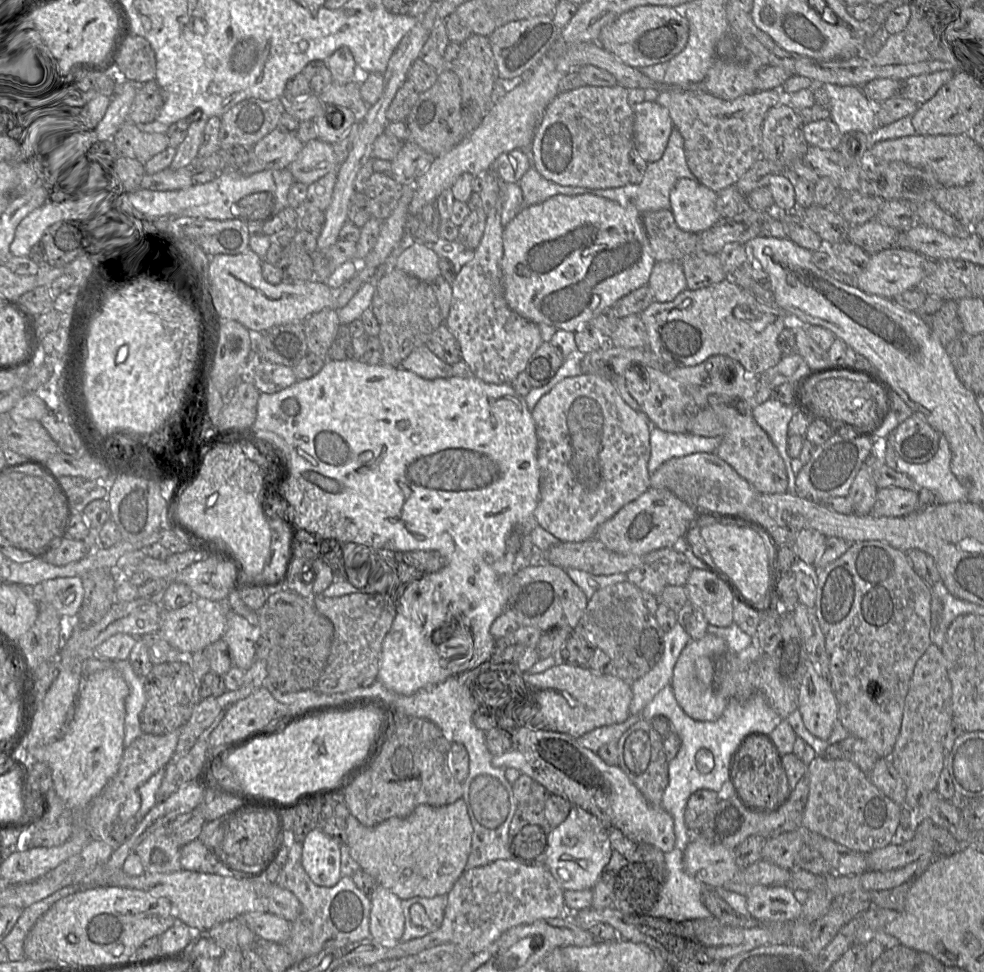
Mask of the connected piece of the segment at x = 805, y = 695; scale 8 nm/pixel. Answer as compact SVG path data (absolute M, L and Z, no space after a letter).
M807 660L798 690L798 709L808 731L827 740L838 720L838 704L829 680L822 677Z

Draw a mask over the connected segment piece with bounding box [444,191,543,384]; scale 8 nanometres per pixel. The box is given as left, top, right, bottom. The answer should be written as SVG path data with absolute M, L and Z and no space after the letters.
M500 191L498 201L488 212L485 231L473 259L463 266L452 283L450 313L444 321L459 343L462 359L476 377L491 384L511 384L543 343L539 326L514 312L505 299L501 269L502 210Z

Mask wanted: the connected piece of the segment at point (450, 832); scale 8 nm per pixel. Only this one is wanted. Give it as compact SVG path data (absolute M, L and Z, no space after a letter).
M462 799L446 806L419 805L407 817L390 818L374 827L362 825L351 815L346 818L345 822L346 845L351 858L359 865L360 869L401 900L447 895L465 871L471 849L473 827L467 807Z

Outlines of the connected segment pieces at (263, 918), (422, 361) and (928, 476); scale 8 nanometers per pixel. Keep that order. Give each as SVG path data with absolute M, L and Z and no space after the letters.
M251 912L243 915L257 938L285 943L290 937L291 922L270 912Z
M426 344L415 348L402 361L400 367L430 380L454 375L452 366L436 356Z
M941 436L935 455L926 463L911 464L898 455L895 458L898 471L908 475L916 489L933 491L939 503L967 501L967 493L950 468L951 450L945 437Z

